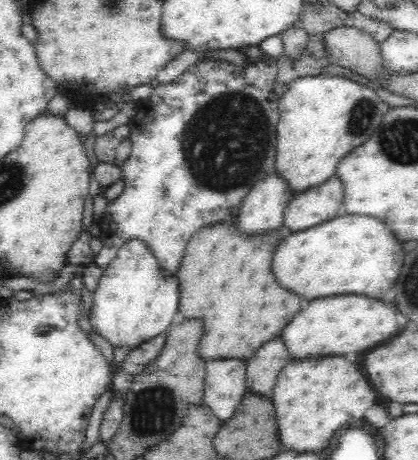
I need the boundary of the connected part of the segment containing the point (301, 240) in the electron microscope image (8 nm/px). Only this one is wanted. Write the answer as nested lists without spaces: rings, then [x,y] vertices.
[[[341,213],[338,217],[318,224],[310,230],[296,234],[284,233],[276,243],[270,272],[285,291],[297,296],[303,304],[332,296],[364,296],[365,299],[382,300],[376,298],[376,294],[390,288],[390,284],[398,276],[400,264],[402,264],[402,250],[392,240],[386,228],[376,224],[376,220],[372,220],[370,216],[348,216]]]

